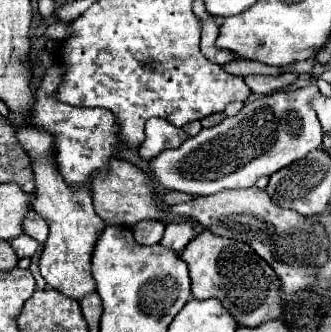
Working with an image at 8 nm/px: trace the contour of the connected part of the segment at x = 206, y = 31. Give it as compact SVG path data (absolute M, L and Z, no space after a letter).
M215 18L201 22L201 52L205 54L205 58L209 58L211 62L221 66L221 64L227 64L227 62L235 60L235 56L231 56L231 52L219 50L215 46L218 35L219 24L215 22Z

